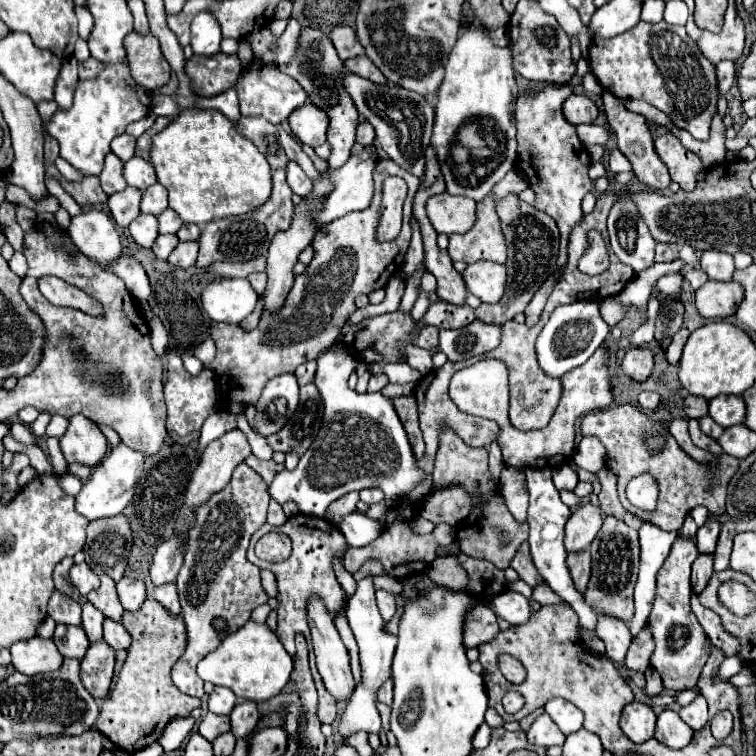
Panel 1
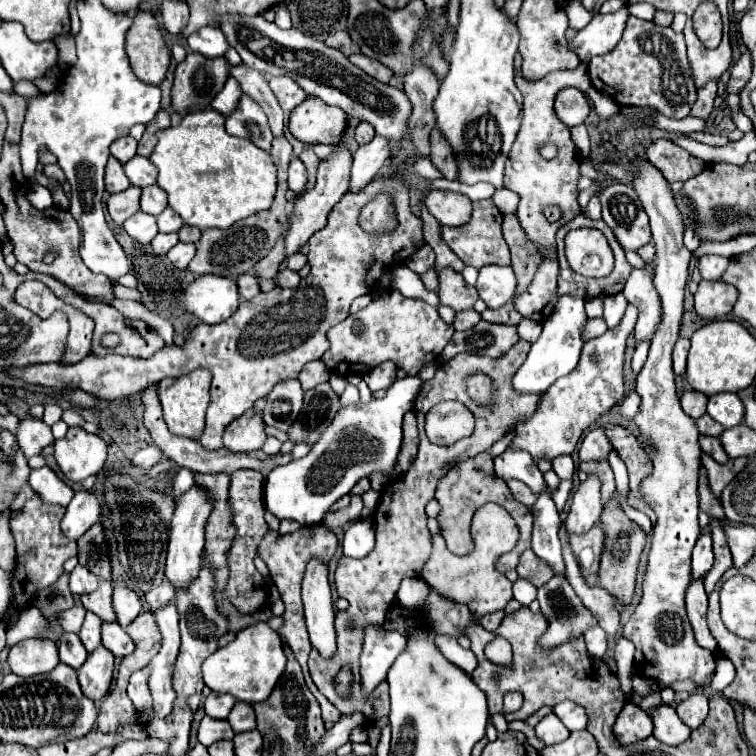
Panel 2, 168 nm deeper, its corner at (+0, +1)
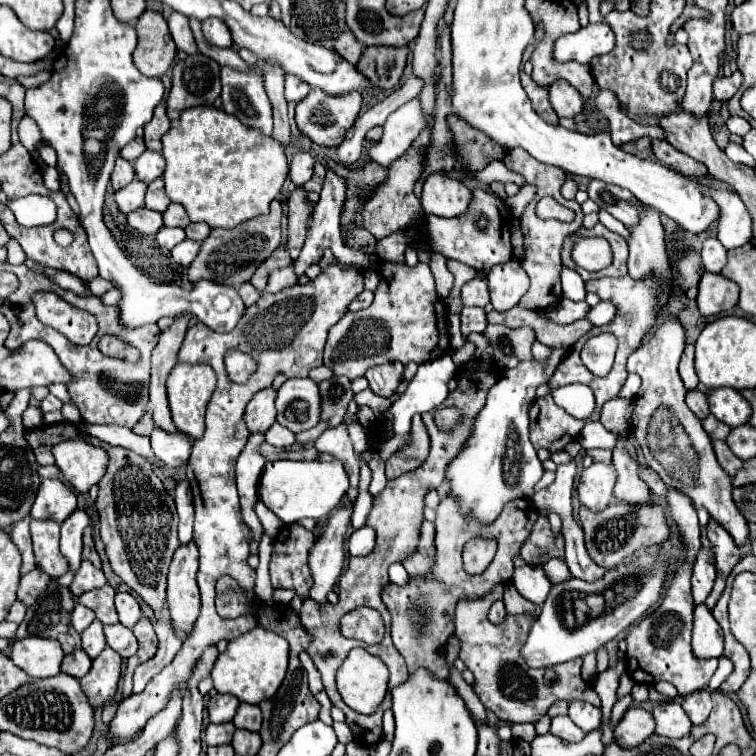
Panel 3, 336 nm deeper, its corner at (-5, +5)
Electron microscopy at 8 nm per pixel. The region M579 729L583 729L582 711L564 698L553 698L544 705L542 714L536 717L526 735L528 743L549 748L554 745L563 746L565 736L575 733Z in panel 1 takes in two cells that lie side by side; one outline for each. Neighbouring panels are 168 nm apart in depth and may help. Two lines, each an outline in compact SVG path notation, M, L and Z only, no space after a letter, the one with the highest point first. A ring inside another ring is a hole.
M553 698L544 705L546 712L564 736L583 729L583 714L580 709L569 703L564 698Z
M542 712L533 721L532 726L526 732L528 743L546 748L554 745L564 745L565 736L546 712Z

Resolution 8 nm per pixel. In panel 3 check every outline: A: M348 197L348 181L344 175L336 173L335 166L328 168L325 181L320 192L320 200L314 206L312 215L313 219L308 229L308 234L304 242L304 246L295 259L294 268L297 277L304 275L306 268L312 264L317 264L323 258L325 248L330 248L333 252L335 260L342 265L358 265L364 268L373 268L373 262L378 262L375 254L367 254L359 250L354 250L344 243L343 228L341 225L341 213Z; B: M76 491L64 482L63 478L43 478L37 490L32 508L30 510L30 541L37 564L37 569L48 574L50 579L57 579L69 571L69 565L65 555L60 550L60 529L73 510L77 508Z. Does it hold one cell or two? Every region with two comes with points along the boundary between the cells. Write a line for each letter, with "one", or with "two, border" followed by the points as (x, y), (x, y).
A: one
B: two, border (32, 518), (50, 517), (61, 523)

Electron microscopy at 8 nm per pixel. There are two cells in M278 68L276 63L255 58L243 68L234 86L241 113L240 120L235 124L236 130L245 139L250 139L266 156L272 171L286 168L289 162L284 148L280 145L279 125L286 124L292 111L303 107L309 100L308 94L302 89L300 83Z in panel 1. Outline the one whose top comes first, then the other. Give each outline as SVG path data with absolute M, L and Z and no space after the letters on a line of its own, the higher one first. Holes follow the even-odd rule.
M258 58L243 68L234 86L241 116L261 117L273 125L284 125L292 111L303 107L308 102L308 94L302 89L300 83L278 68L276 63L265 62Z
M241 116L236 130L245 139L250 139L256 148L266 156L272 171L288 166L288 157L280 145L279 126L261 117Z

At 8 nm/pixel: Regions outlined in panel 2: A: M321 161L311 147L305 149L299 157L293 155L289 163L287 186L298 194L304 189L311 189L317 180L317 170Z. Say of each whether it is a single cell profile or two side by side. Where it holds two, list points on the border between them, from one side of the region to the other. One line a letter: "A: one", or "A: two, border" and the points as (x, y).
A: two, border (299, 157), (307, 173), (305, 188)

